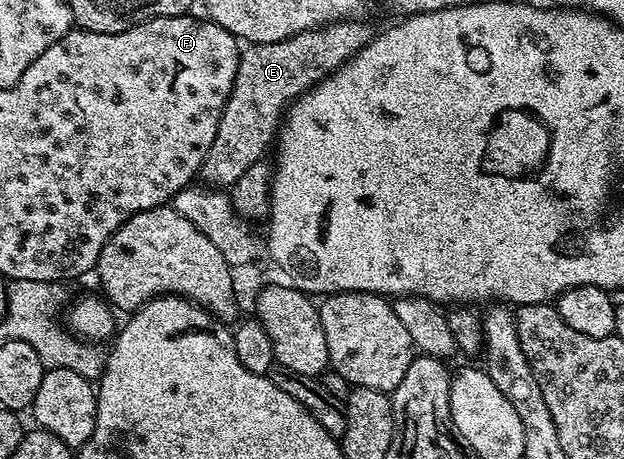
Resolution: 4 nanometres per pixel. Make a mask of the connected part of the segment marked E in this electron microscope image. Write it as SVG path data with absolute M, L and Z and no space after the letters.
M361 18L342 19L338 23L325 23L322 27L313 27L310 31L301 31L284 41L275 43L249 44L238 56L238 68L236 69L236 81L232 93L222 110L220 125L216 129L216 141L212 141L212 149L202 162L201 178L207 184L218 189L229 189L234 186L252 165L263 162L266 146L271 146L275 140L279 126L284 118L284 112L289 104L298 96L315 87L321 79L327 79L333 71L353 59L360 48L366 46L368 34Z

